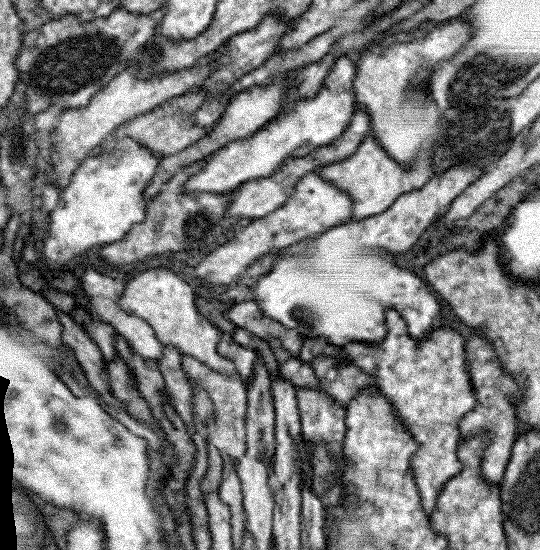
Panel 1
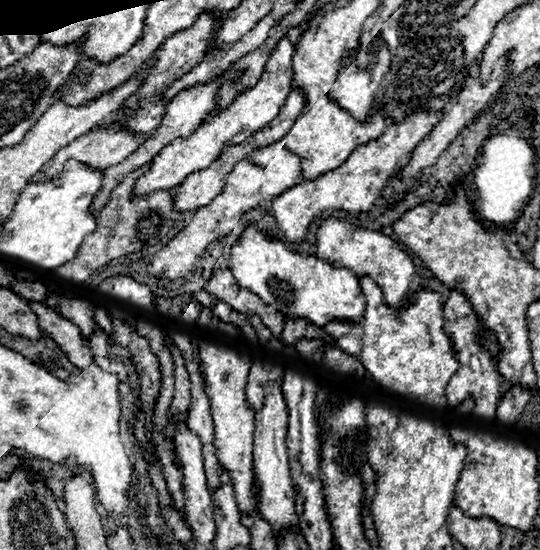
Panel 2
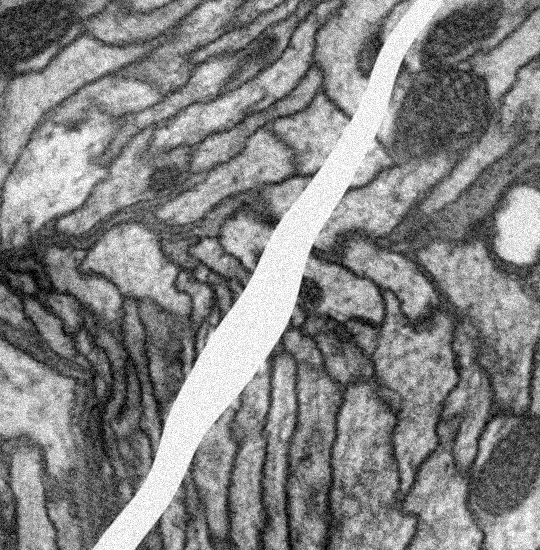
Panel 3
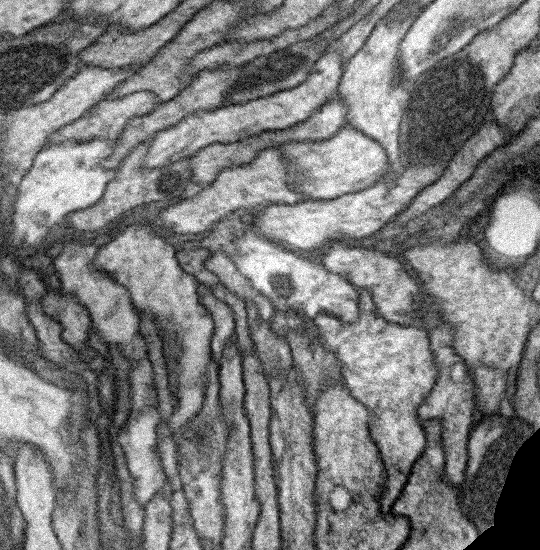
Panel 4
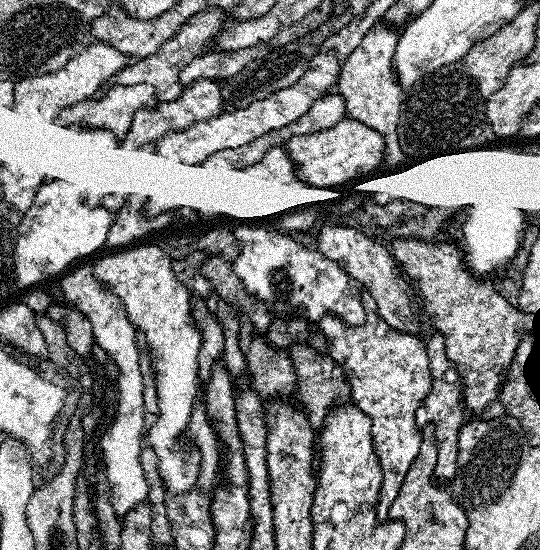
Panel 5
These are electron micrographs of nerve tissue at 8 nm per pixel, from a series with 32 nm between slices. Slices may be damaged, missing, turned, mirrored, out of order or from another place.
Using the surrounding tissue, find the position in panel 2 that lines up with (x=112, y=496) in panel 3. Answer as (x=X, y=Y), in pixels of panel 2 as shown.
(x=165, y=512)

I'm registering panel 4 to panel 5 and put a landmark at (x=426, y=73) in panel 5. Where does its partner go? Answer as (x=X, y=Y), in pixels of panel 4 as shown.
(x=429, y=68)

